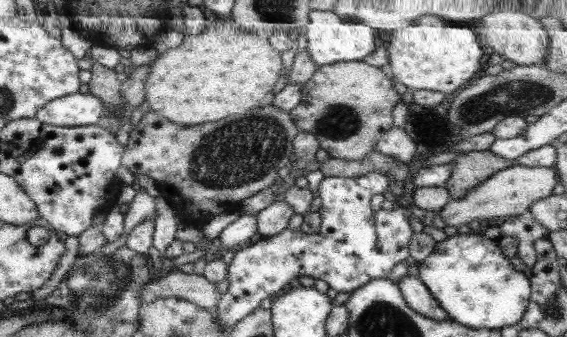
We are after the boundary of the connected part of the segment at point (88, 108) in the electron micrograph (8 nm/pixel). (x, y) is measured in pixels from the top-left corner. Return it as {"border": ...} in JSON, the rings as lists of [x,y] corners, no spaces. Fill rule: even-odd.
{"border":[[[74,92],[45,104],[34,117],[43,124],[80,127],[97,125],[104,112],[104,102],[100,98],[92,93]]]}

